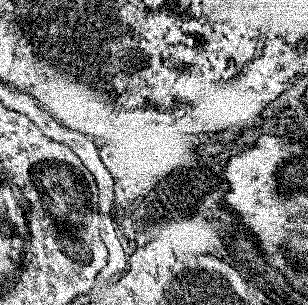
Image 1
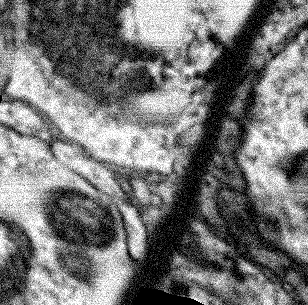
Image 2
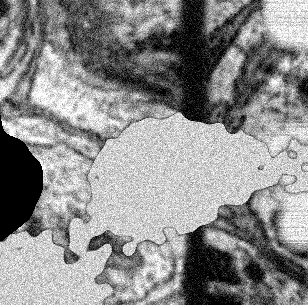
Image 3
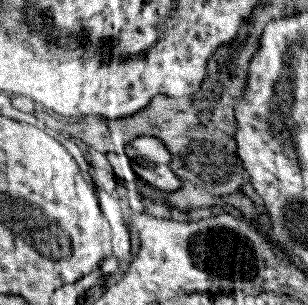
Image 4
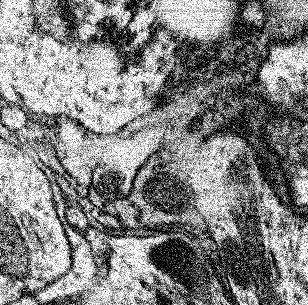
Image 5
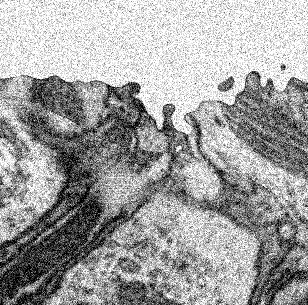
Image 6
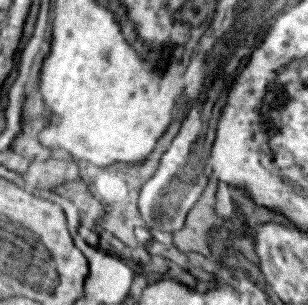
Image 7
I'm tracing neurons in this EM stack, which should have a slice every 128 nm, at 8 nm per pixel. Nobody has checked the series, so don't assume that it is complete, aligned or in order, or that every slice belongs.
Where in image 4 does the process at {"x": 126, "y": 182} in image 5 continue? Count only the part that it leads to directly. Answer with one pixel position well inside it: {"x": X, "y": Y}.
{"x": 147, "y": 154}

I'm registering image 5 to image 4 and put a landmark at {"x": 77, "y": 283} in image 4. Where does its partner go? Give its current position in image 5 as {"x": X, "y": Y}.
{"x": 29, "y": 304}

